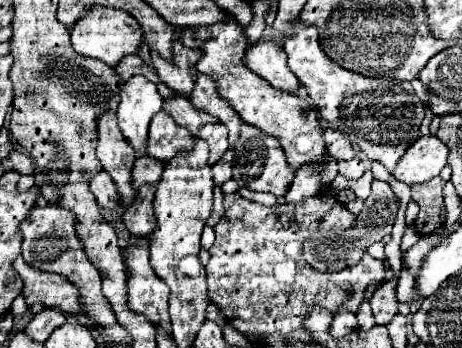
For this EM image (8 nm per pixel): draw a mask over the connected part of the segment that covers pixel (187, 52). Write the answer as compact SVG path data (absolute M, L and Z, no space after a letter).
M178 39L172 43L172 59L162 59L158 53L152 53L152 63L158 77L176 93L190 95L194 79L198 75L196 61L200 59L200 49L184 47Z

